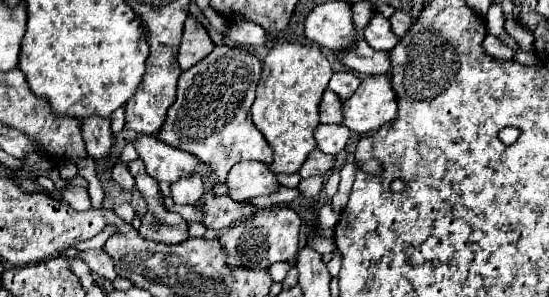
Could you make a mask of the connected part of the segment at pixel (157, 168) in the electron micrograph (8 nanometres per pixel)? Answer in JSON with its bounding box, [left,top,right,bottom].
[133,135,213,183]

